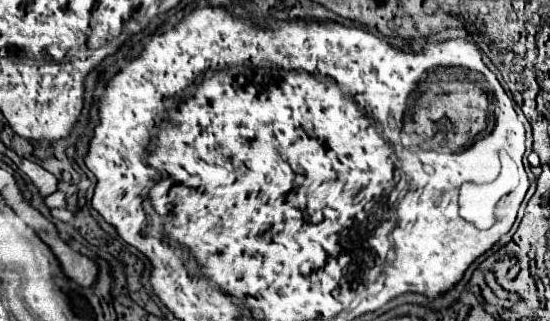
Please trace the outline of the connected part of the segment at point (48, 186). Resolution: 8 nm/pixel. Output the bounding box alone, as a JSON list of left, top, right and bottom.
[33,164,57,198]

